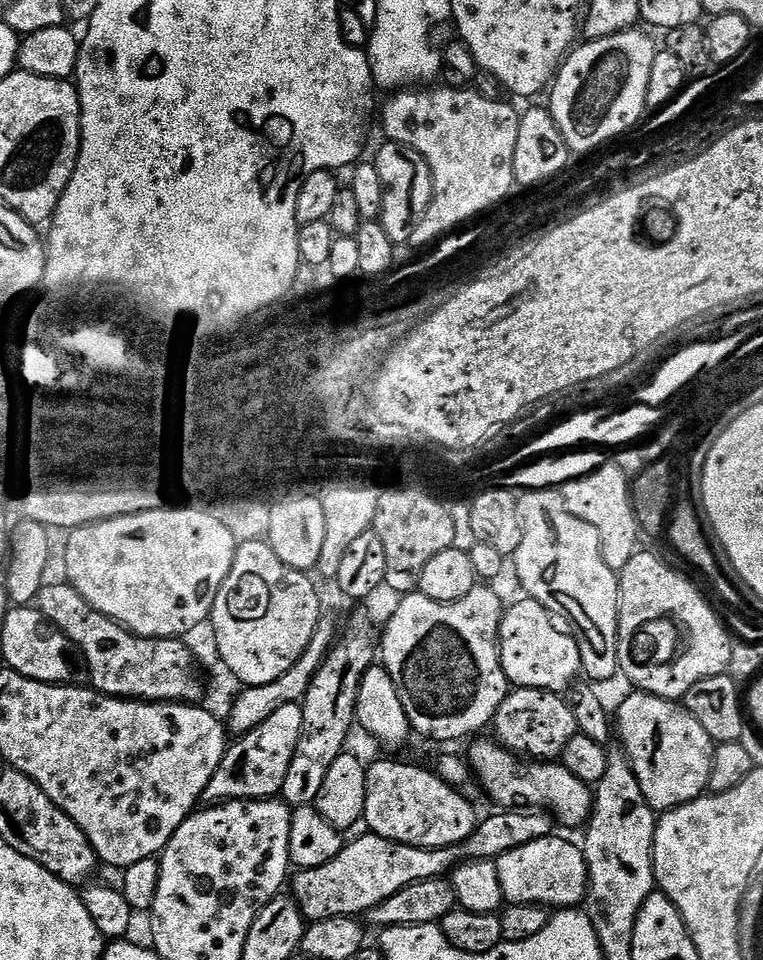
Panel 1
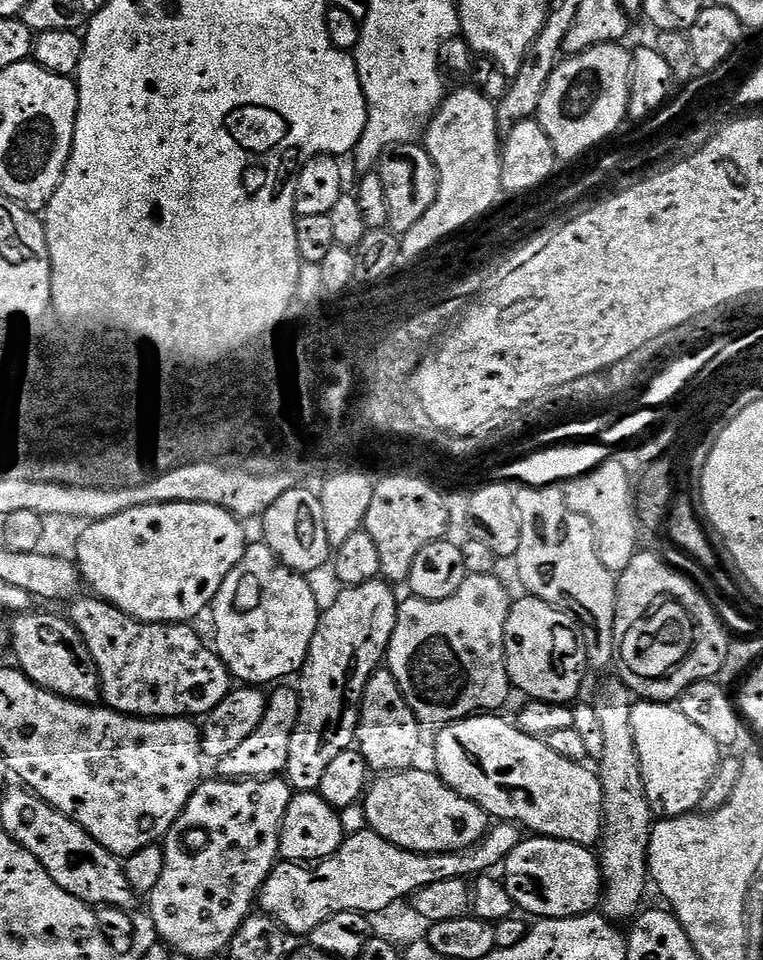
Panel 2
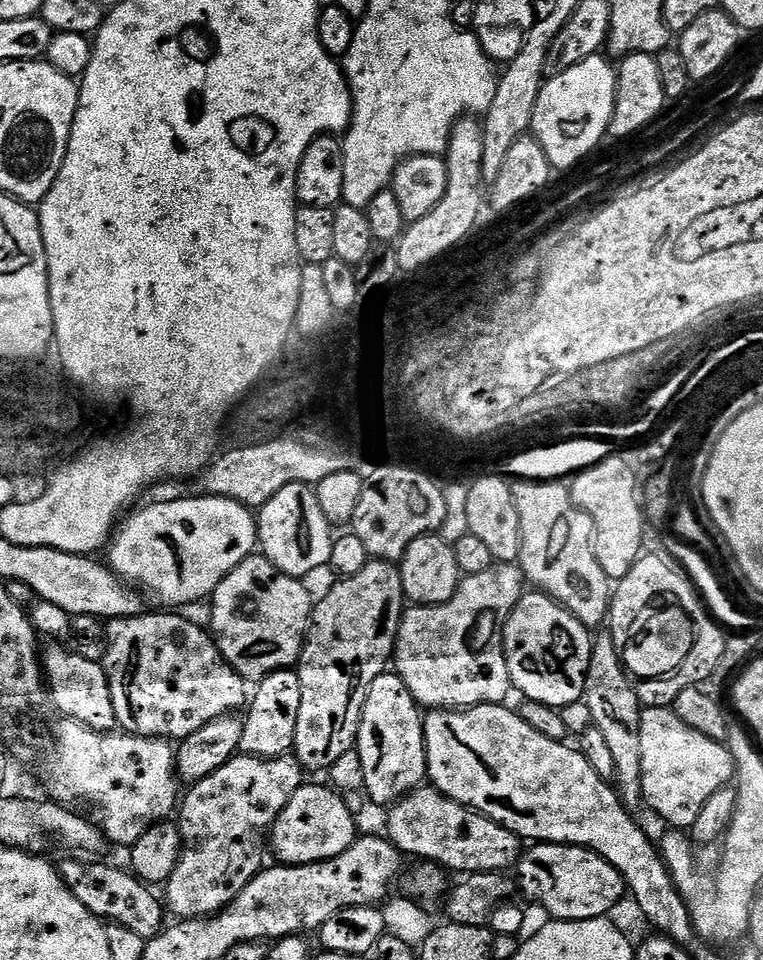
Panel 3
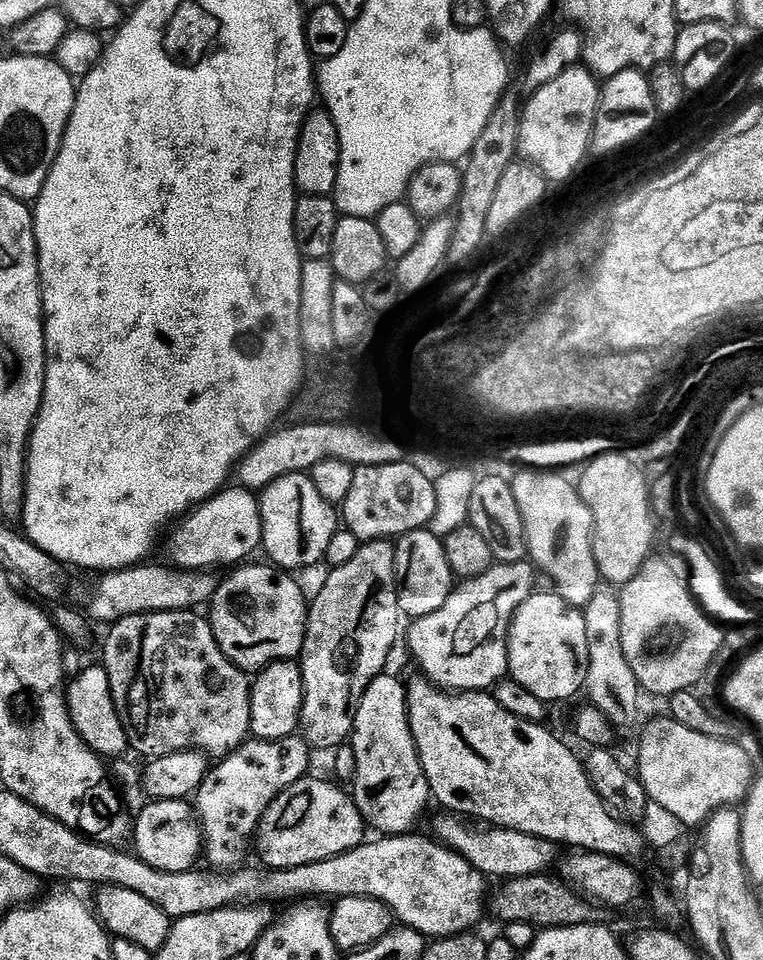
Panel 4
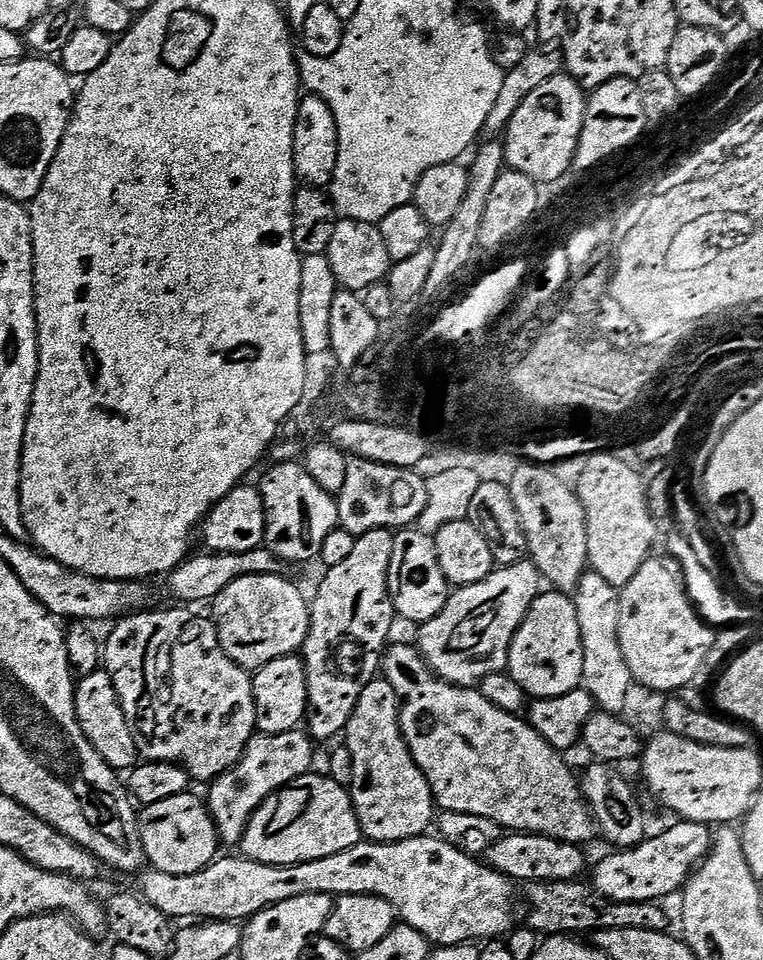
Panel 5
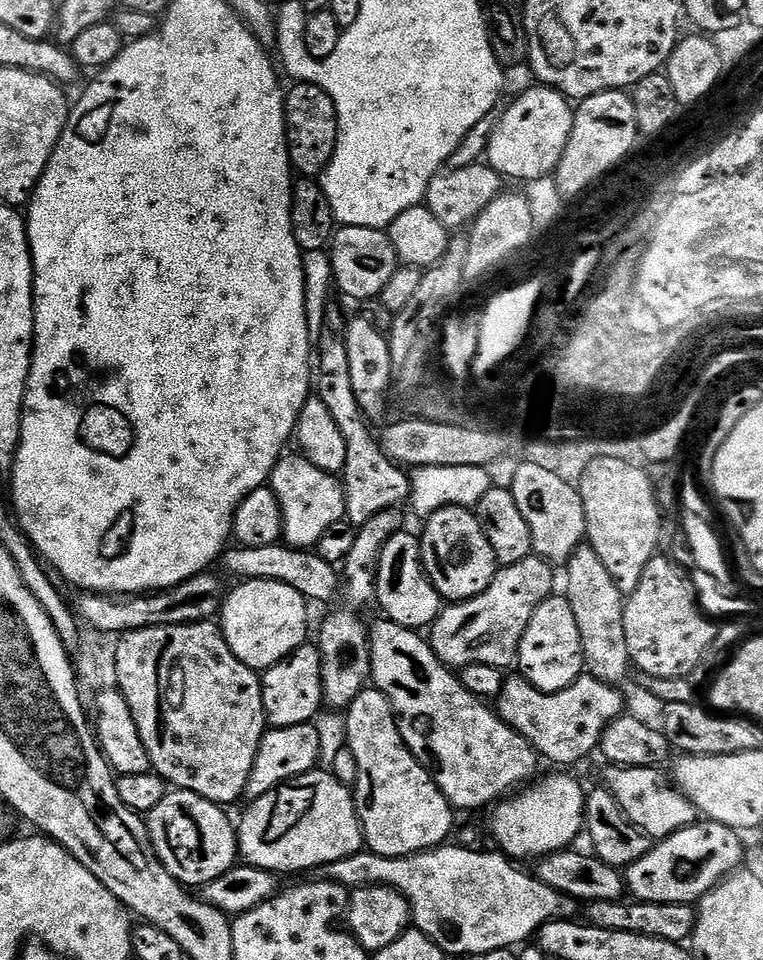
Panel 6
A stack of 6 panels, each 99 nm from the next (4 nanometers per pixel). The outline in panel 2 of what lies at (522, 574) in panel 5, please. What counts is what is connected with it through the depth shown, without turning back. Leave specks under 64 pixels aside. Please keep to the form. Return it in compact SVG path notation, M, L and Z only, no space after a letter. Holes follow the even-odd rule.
M499 575L491 576L469 576L464 579L462 586L458 586L458 590L454 594L450 594L450 598L442 598L441 600L417 600L408 598L408 601L401 603L396 610L396 625L394 626L394 634L388 643L388 654L386 657L386 668L394 674L394 678L398 682L398 686L402 690L402 694L406 698L406 702L410 706L410 710L420 721L421 725L436 724L435 726L443 726L452 724L455 720L465 720L468 716L477 714L492 714L508 700L508 692L510 693L510 681L508 678L508 667L506 666L506 658L504 657L504 631L506 630L506 622L508 614L512 610L513 601L508 600L508 588L499 580Z

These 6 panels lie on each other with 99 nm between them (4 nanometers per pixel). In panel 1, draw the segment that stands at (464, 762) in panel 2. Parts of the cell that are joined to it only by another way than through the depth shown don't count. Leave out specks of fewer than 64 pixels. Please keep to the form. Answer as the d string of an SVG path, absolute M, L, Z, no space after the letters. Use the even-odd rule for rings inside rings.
M477 739L466 759L471 767L475 783L484 787L484 792L501 809L546 808L554 813L568 828L587 825L592 814L593 789L584 784L559 762L537 762L532 758L511 752L495 739Z

